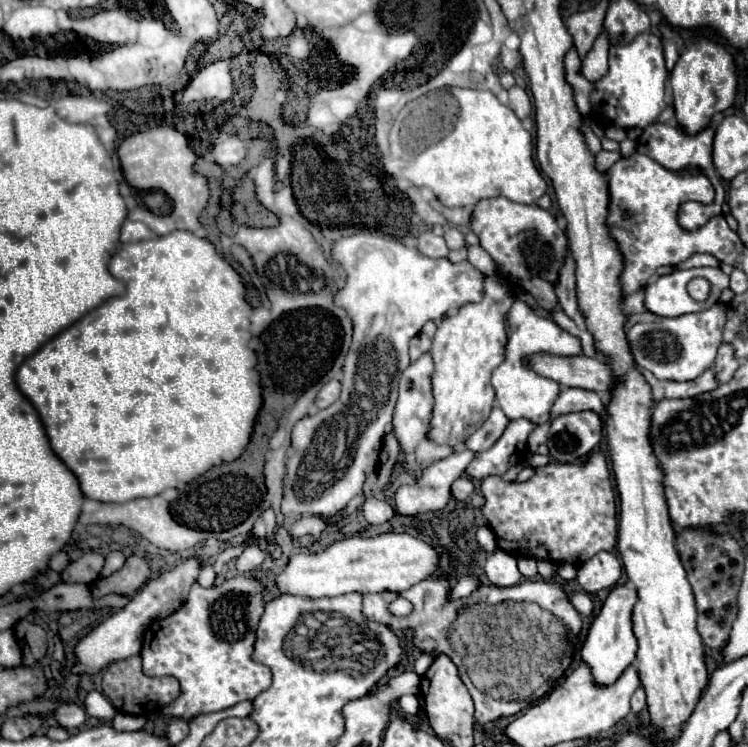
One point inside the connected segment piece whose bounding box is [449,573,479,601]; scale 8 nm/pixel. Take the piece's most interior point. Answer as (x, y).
(464, 587)

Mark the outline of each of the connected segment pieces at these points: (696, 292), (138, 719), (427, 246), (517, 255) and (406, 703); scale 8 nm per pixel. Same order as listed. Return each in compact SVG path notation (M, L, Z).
M691 279L691 297L695 301L705 301L709 297L709 291L711 291L711 283L707 279Z
M117 713L113 717L113 727L115 729L125 729L125 731L133 731L133 729L143 729L145 727L145 717L141 715L127 715L127 713Z
M425 231L417 237L417 249L425 257L447 257L447 253L449 253L445 239L433 235L431 231Z
M505 197L483 199L475 205L471 231L481 239L481 247L495 259L501 273L507 277L541 277L549 283L555 283L559 269L563 267L567 247L567 237L559 229L555 217L541 209L539 205L521 205Z
M403 695L401 699L399 699L399 705L401 705L401 709L403 709L403 713L405 715L417 715L417 711L419 711L419 699L415 697L415 695Z

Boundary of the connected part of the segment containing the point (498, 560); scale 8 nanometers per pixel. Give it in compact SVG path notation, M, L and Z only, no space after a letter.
M495 551L485 559L483 571L489 581L497 587L511 587L521 581L521 573L517 569L517 559L505 551Z

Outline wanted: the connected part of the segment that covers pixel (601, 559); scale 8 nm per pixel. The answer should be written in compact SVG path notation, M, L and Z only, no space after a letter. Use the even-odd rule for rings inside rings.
M601 551L577 569L577 581L587 593L597 593L601 589L615 587L621 573L623 569L617 555Z

